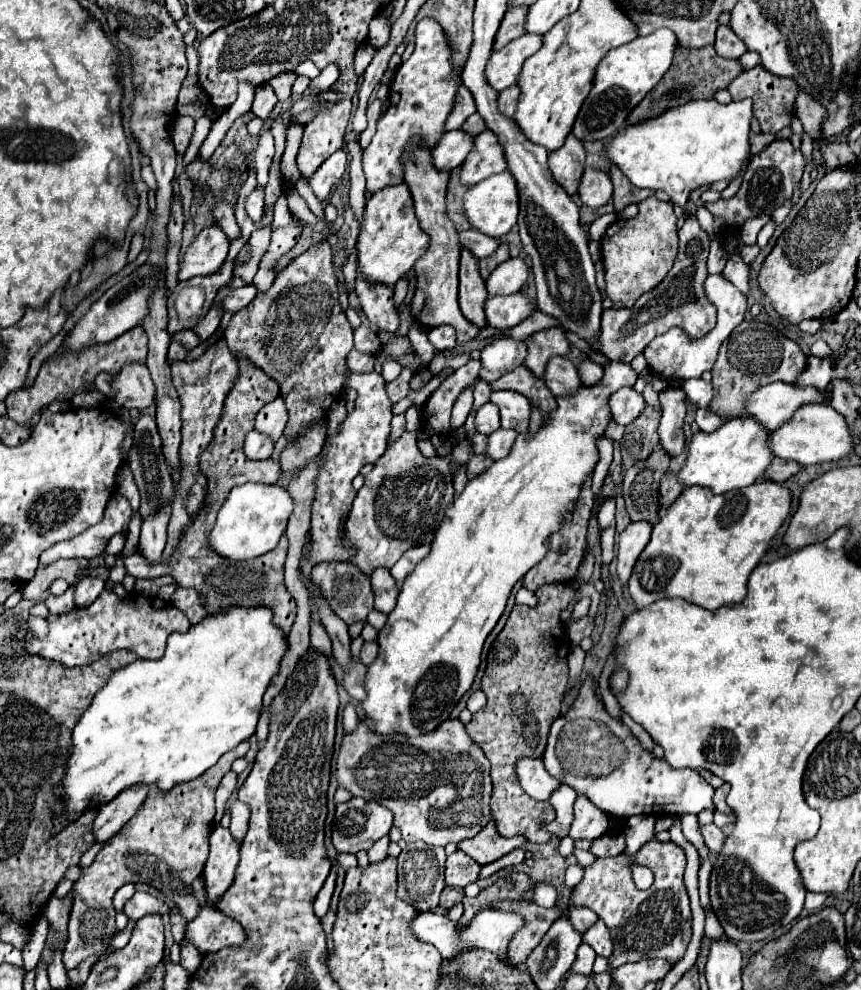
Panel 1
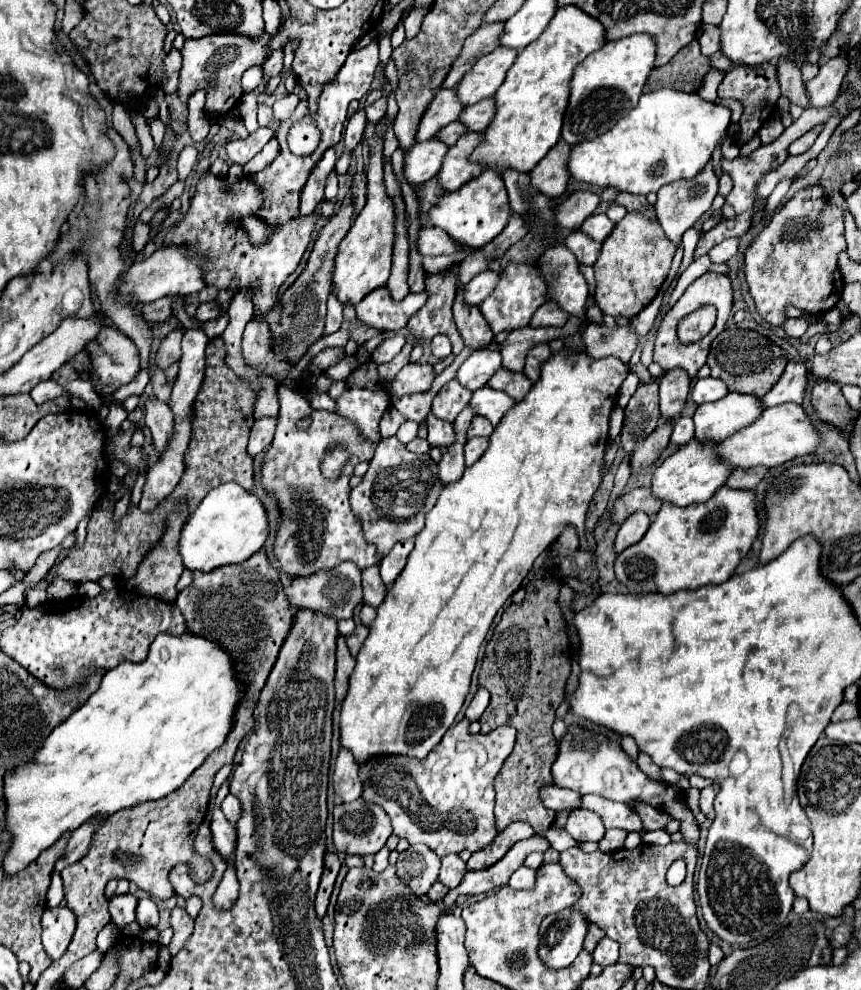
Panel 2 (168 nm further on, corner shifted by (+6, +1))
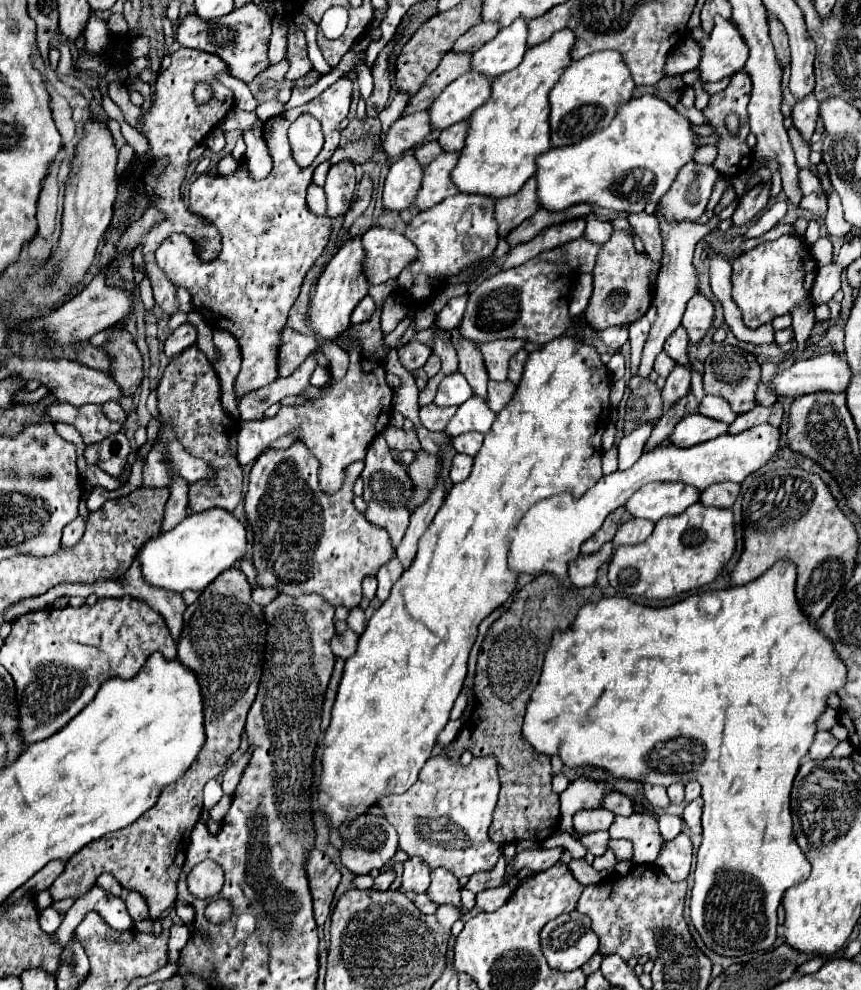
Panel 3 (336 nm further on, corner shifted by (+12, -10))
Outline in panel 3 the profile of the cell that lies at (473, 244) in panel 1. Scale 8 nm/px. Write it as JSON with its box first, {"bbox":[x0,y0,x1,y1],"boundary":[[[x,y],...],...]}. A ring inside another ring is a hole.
{"bbox":[362,227,416,285],"boundary":[[[372,227],[362,235],[362,243],[366,249],[366,273],[370,285],[398,277],[400,271],[416,259],[416,245],[392,229]]]}

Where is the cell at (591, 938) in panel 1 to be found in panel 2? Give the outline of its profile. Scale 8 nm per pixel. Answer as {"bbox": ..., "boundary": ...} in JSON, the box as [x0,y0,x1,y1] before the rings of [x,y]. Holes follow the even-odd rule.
{"bbox":[594,938,618,968],"boundary":[[[604,938],[602,942],[598,942],[596,950],[594,950],[594,962],[598,962],[602,968],[606,966],[612,966],[618,962],[618,942],[610,940],[610,938]]]}

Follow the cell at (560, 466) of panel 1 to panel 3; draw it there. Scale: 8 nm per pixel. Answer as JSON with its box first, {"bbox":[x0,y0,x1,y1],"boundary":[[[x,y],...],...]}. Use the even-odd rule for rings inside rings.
{"bbox":[318,337,612,829],"boundary":[[[558,337],[556,341],[550,341],[548,345],[544,345],[538,351],[532,351],[526,365],[524,365],[524,375],[522,381],[514,393],[514,399],[498,413],[492,429],[484,435],[484,445],[482,449],[476,453],[474,457],[474,467],[472,473],[466,481],[452,485],[452,489],[448,491],[446,501],[442,503],[442,507],[438,509],[436,517],[432,519],[430,527],[426,529],[426,533],[420,537],[418,543],[418,553],[412,561],[412,565],[402,573],[402,577],[394,583],[390,597],[382,603],[382,607],[372,615],[372,619],[366,625],[366,631],[360,635],[360,643],[356,653],[346,659],[344,665],[344,675],[338,687],[338,697],[332,709],[332,721],[330,727],[326,729],[324,735],[324,751],[322,751],[322,779],[318,785],[318,797],[320,797],[320,811],[326,813],[326,819],[332,827],[338,829],[338,825],[342,825],[344,821],[352,821],[354,817],[366,813],[366,809],[370,805],[374,805],[386,791],[388,793],[404,793],[408,791],[416,779],[418,773],[422,769],[422,765],[426,763],[426,759],[432,755],[432,749],[436,745],[438,733],[444,729],[444,725],[450,719],[450,711],[454,707],[454,701],[464,685],[466,671],[468,671],[468,655],[470,649],[478,637],[478,625],[498,607],[502,607],[506,603],[506,599],[516,591],[518,587],[518,577],[516,571],[512,571],[508,567],[508,553],[510,553],[510,533],[514,533],[516,525],[522,521],[522,517],[526,515],[526,511],[536,505],[538,501],[544,501],[552,495],[558,493],[572,493],[574,499],[582,497],[590,487],[594,487],[598,483],[598,479],[604,475],[602,473],[602,433],[606,429],[608,417],[610,417],[610,387],[612,385],[612,377],[606,369],[606,365],[600,361],[600,355],[596,353],[596,349],[592,345],[586,343],[578,343],[572,337]]]}

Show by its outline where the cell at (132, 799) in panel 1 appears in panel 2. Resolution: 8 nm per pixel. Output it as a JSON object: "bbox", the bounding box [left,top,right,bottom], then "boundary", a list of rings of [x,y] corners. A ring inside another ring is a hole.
{"bbox":[54,820,102,872],"boundary":[[[100,820],[86,822],[84,826],[80,826],[78,830],[74,830],[74,832],[72,832],[72,836],[70,836],[70,840],[68,840],[66,848],[64,848],[62,858],[60,858],[60,860],[56,862],[56,866],[54,866],[54,872],[62,872],[66,866],[70,866],[70,864],[78,862],[78,860],[86,854],[86,850],[90,848],[92,832],[94,832],[94,830],[96,830],[96,826],[100,826],[100,824],[102,824]]]}

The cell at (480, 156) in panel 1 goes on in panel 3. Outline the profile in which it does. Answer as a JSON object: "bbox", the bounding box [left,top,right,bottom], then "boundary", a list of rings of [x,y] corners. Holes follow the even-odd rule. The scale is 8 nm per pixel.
{"bbox":[416,151,460,211],"boundary":[[[446,151],[424,169],[424,185],[416,197],[416,205],[422,211],[434,207],[436,203],[444,201],[446,197],[460,193],[458,187],[454,185],[454,181],[450,179],[450,173],[452,173],[454,165],[458,163],[458,157],[460,157],[458,151]]]}

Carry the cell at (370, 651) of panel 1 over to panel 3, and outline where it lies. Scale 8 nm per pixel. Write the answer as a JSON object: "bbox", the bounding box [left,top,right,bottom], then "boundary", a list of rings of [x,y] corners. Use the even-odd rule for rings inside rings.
{"bbox":[332,629,358,659],"boundary":[[[346,629],[342,635],[332,637],[332,651],[340,659],[352,657],[354,651],[356,651],[356,645],[358,645],[358,635],[354,631],[350,631],[350,629]]]}

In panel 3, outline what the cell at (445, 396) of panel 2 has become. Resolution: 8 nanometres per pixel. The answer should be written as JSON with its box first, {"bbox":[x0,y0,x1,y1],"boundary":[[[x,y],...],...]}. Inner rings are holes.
{"bbox":[420,403,456,431],"boundary":[[[430,403],[420,409],[420,419],[422,419],[422,425],[430,431],[444,431],[454,413],[456,413],[456,407],[438,407],[436,403]]]}

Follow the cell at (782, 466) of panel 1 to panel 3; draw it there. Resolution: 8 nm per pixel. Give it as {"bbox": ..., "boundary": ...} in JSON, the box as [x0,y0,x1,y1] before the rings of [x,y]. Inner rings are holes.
{"bbox":[700,481,740,507],"boundary":[[[734,481],[716,483],[716,485],[710,485],[708,489],[702,491],[700,501],[704,505],[712,505],[712,507],[732,507],[738,493],[740,493],[740,485]]]}

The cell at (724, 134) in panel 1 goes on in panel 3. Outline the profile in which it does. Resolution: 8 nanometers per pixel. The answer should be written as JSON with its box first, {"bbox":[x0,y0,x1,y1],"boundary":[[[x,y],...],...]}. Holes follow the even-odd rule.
{"bbox":[536,95,700,213],"boundary":[[[642,95],[640,99],[632,99],[628,101],[628,105],[620,107],[620,113],[614,117],[612,125],[608,125],[600,133],[592,133],[592,137],[586,137],[586,141],[580,141],[576,145],[550,149],[548,153],[538,157],[536,179],[538,179],[540,205],[546,207],[548,211],[560,211],[576,203],[590,203],[590,205],[606,207],[612,211],[640,213],[644,211],[648,201],[658,203],[670,191],[672,183],[676,181],[678,171],[688,161],[692,161],[694,153],[700,149],[700,145],[696,143],[698,137],[700,135],[692,129],[692,121],[684,117],[682,113],[678,113],[674,107],[670,107],[666,101],[652,95]],[[630,173],[636,177],[636,187],[628,195],[616,193],[614,185],[620,179],[628,177]]]}

